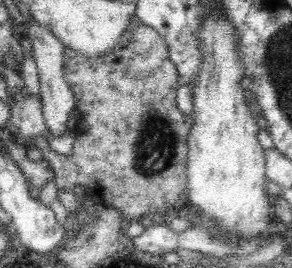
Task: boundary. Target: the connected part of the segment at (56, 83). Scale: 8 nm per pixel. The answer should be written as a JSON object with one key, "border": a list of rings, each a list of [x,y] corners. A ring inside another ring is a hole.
{"border":[[[37,21],[24,24],[28,38],[31,39],[33,48],[33,58],[36,62],[40,82],[40,99],[42,102],[42,115],[46,122],[48,132],[53,134],[54,138],[61,138],[67,130],[67,120],[71,110],[75,108],[74,94],[64,79],[63,74],[63,43],[59,38],[48,31],[44,26],[39,25]]]}

